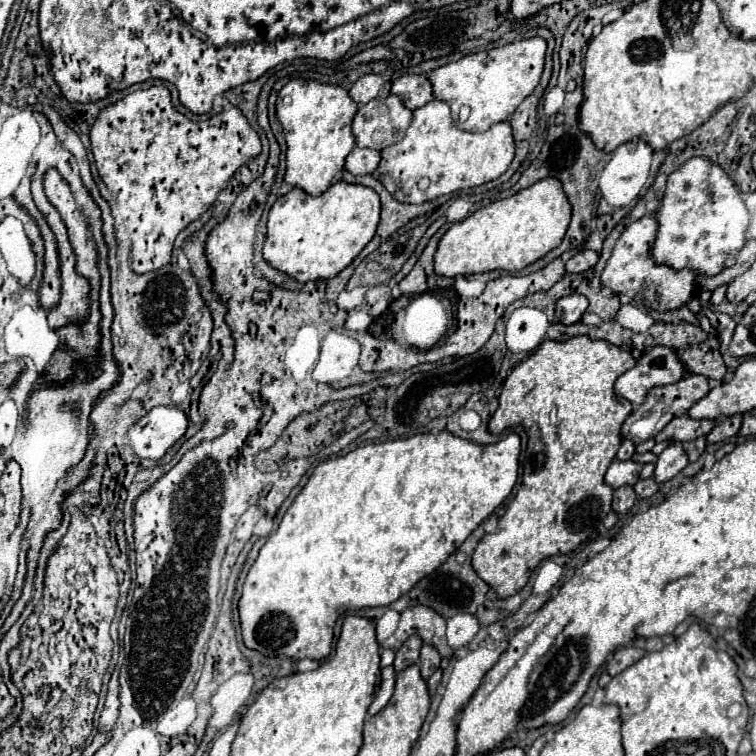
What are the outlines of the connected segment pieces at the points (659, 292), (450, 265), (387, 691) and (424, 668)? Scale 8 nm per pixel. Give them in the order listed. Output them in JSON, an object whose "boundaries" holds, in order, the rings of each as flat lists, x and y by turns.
{"boundaries":[[[642,217,630,223,620,239,614,245,612,257,606,261,602,271,602,285,614,289,616,293,636,297,636,301,644,303,646,307,652,305,654,311,670,311,682,307,690,295,694,285,694,271,692,269,674,269,670,265,658,265,652,257,652,245,656,239,658,221,656,217]],[[546,177,516,195,494,201,492,205,468,215,464,221,450,225,434,253,434,271,442,277,456,277,496,269,524,269,560,245,570,223,570,211,560,181]],[[392,667,382,669,382,683,380,683,378,693,376,693,376,697,374,697,374,701,372,701,370,709,368,709,370,715,376,715,378,711,382,711,388,705,392,693,394,693,394,677,396,677,396,673,394,673]],[[422,645,418,667,420,667,420,673,424,679,428,679,440,667,440,655,432,645]]]}

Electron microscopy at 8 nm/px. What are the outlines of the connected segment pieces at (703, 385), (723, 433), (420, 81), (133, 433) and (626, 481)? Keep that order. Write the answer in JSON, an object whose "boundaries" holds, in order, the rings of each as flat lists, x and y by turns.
{"boundaries":[[[686,373,680,381,672,383,672,385,662,385,662,387,652,387,646,395,646,401,636,407,630,417,624,421,620,435,622,439,632,439,636,443,646,441,648,437,656,437,656,433,660,433,664,429,664,425,668,425,674,417,684,415,698,399,702,399,706,393,710,391,708,387,708,379,702,375,694,375,694,373]],[[732,415,732,417,716,423,714,429,706,437,707,443,714,444,727,440,728,437,732,437,732,435,738,433,740,425,742,425,742,415]],[[402,75,392,83,390,93,398,95,408,109,422,107,434,99,432,85,426,75]],[[168,405,150,409,126,433,126,445,140,459,160,459,186,433,186,415]],[[614,459,612,465,606,471,604,481,612,489,618,489,622,485,634,485,638,481,640,471,642,471,642,465,636,463,636,461,618,461,618,459]]]}

